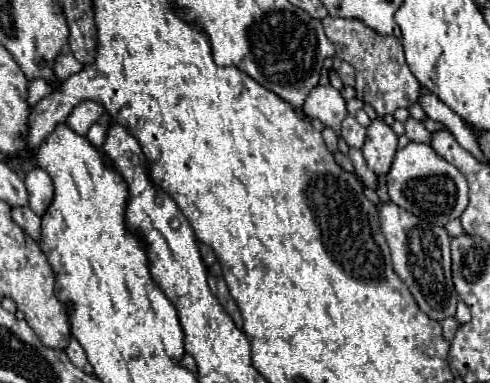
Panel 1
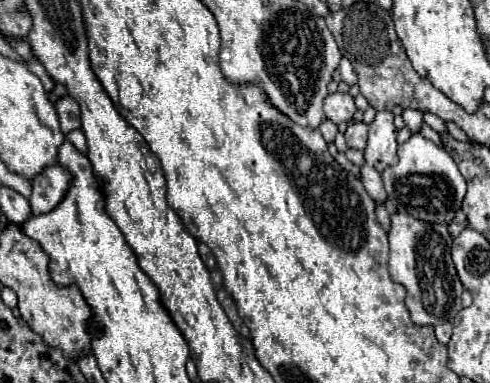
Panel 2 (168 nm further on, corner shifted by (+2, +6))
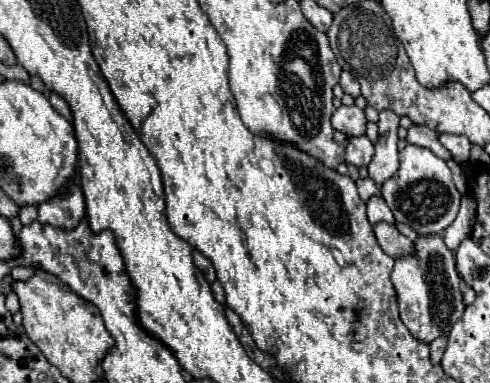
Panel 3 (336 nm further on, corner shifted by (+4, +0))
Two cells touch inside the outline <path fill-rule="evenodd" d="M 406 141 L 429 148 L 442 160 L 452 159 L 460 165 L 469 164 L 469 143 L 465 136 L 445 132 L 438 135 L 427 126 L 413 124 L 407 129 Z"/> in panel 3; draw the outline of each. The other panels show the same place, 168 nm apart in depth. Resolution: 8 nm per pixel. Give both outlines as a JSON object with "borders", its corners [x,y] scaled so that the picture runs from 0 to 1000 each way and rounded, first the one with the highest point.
{"borders":[[[[843,324],[831,337],[829,368],[837,376],[876,386],[880,397],[886,397],[902,418],[922,415],[918,399],[894,366],[894,350],[880,339],[880,334],[861,329],[861,324]]],[[[908,345],[894,352],[894,366],[900,379],[912,389],[922,407],[922,418],[939,431],[957,428],[955,399],[957,373],[955,363],[943,352],[912,350]]]]}

